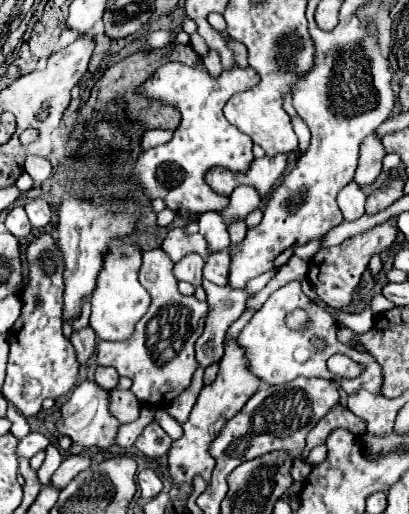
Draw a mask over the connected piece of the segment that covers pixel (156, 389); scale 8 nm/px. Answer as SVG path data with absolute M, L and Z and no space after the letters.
M162 247L142 253L142 267L138 271L140 285L150 295L148 313L136 323L132 339L124 343L98 341L94 347L96 365L114 367L120 375L132 379L132 393L146 405L164 407L174 401L188 385L198 367L194 359L194 343L204 331L208 317L208 303L198 301L194 295L184 297L178 291L176 277L172 273L174 263L162 251Z

